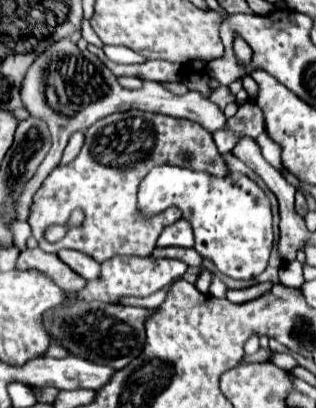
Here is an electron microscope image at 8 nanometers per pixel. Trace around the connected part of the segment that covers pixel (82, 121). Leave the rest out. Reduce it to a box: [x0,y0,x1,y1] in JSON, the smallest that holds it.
[17,38,225,220]

